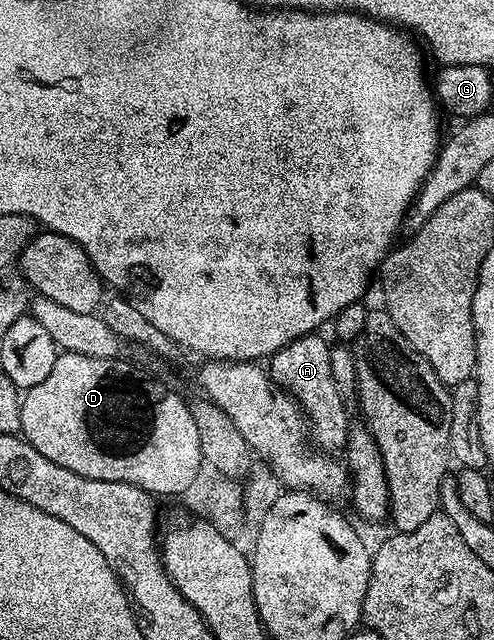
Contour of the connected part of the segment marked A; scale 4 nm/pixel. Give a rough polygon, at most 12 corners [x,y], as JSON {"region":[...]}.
{"region":[[310,334],[267,360],[325,454],[348,445],[330,341]]}

